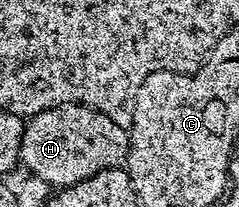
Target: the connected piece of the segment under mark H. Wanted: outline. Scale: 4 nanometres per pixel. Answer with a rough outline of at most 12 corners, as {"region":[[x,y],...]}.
{"region":[[79,103],[32,115],[20,163],[55,188],[123,166],[130,133]]}

